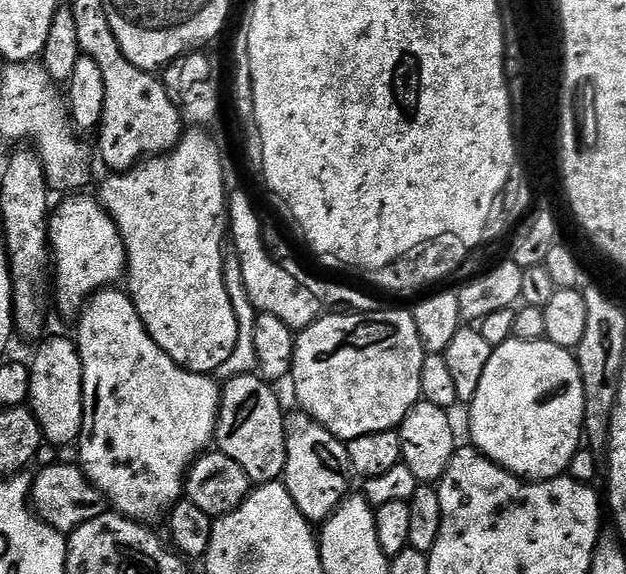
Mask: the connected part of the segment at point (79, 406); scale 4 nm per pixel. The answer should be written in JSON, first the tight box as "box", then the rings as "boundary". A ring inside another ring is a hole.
{"box":[27,337,83,447],"boundary":[[[46,337],[36,347],[29,366],[30,382],[27,406],[42,430],[44,441],[50,446],[72,447],[81,437],[83,428],[83,368],[72,337]]]}

